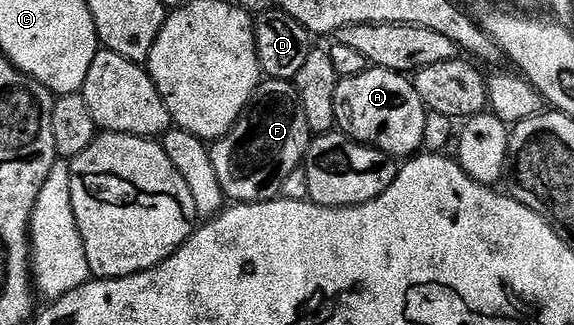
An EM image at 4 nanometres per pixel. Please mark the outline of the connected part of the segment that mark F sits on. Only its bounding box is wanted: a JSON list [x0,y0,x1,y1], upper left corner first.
[210,78,311,203]

